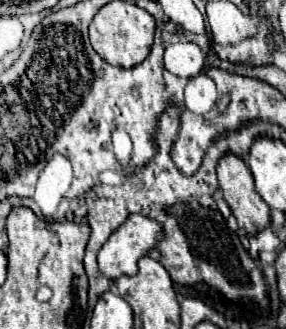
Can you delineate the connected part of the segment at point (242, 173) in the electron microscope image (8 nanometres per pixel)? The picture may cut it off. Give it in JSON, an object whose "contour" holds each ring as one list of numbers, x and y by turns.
{"contour":[[226,156,218,164,218,182,238,226,248,236,256,236,270,226,270,206,258,196,254,178,242,160]]}

